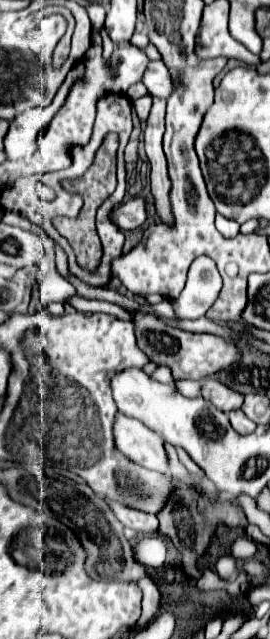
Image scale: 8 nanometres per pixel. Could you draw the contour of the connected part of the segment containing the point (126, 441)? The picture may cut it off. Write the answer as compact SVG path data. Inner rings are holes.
M117 413L113 423L113 437L117 449L129 457L129 461L151 469L151 471L163 471L167 463L163 439L159 433L145 427L141 421L125 417L123 413Z

